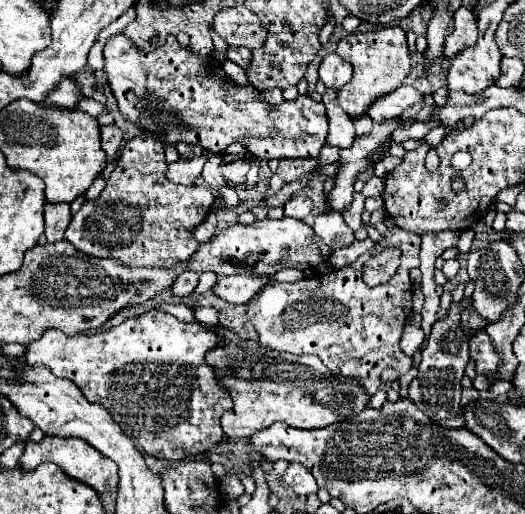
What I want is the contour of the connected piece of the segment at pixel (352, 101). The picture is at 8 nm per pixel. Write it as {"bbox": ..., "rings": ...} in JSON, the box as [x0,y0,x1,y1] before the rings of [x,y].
{"bbox":[337,27,411,119],"rings":[[[375,27],[363,33],[349,33],[339,41],[337,53],[353,65],[351,81],[337,91],[337,101],[351,119],[359,119],[379,97],[395,91],[411,71],[407,37],[401,27]]]}

